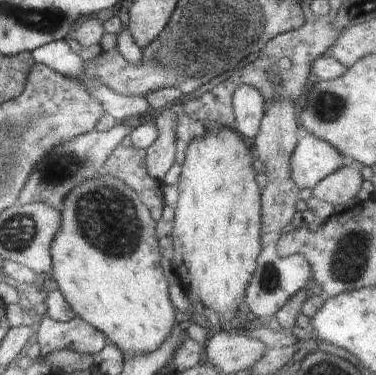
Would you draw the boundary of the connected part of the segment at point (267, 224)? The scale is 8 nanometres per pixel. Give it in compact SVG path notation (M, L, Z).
M285 98L266 104L264 118L254 139L254 154L264 164L268 177L268 185L261 191L261 234L278 234L287 229L297 213L296 202L301 199L300 189L291 177L291 158L302 133L302 128L296 124L296 106Z

